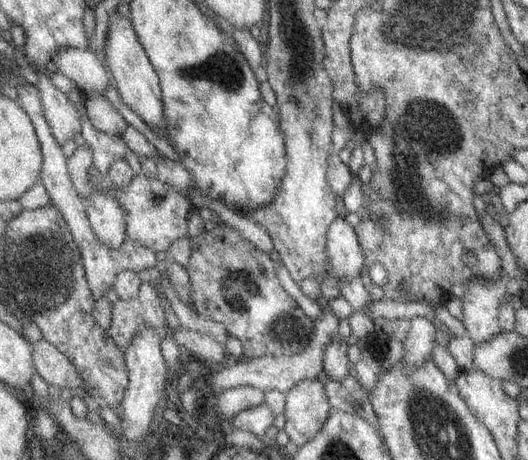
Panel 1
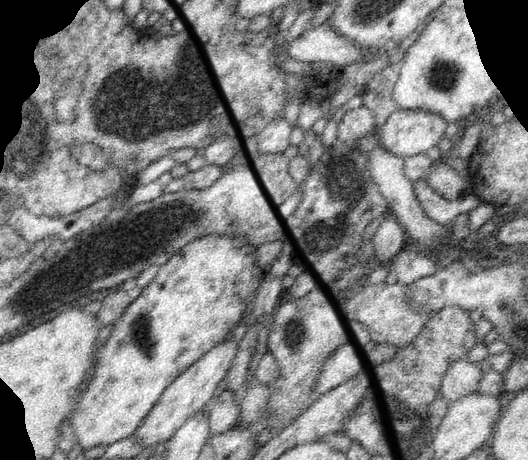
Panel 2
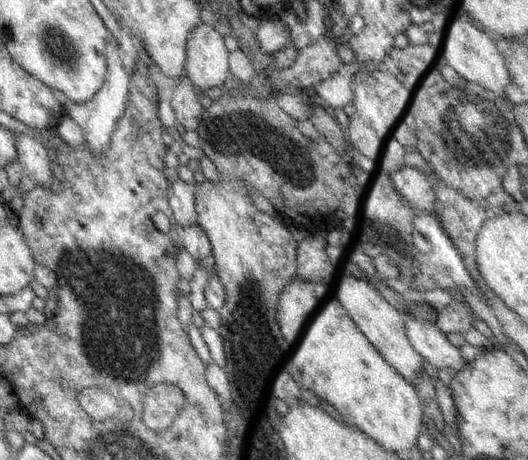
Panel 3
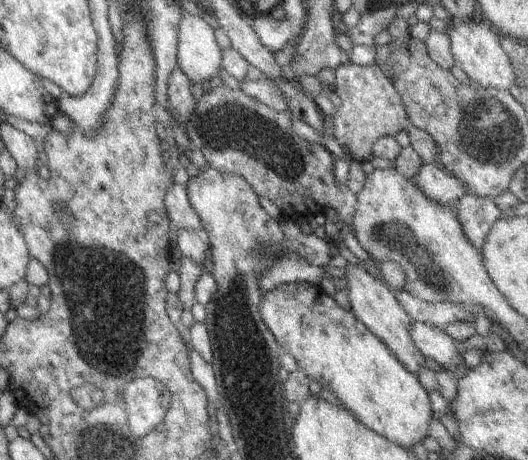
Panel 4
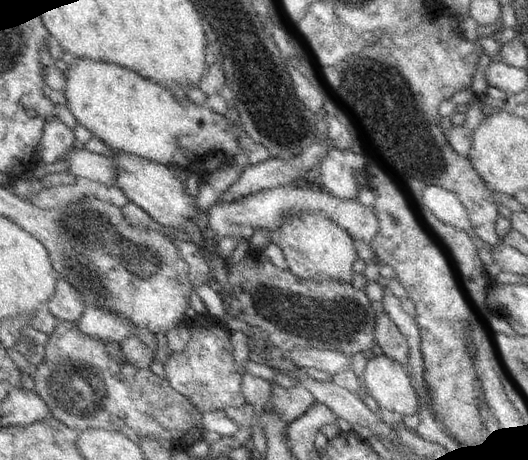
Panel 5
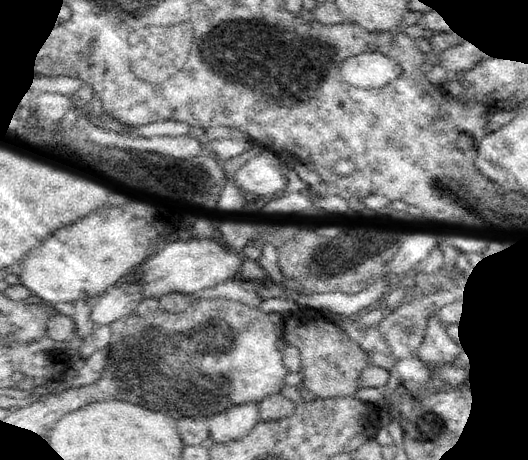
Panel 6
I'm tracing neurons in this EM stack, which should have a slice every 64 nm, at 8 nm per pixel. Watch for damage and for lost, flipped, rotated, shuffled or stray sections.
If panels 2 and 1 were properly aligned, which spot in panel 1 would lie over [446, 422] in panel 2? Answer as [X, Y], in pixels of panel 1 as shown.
[22, 343]

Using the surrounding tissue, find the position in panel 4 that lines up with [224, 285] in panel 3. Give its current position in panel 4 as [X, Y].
[212, 280]

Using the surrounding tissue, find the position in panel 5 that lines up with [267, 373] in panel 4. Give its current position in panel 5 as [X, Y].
[239, 84]

